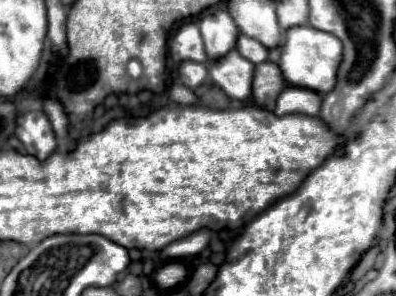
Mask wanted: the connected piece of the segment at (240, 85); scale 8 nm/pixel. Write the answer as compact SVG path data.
M239 51L227 53L223 59L211 61L209 75L211 79L237 101L247 101L251 97L251 81L253 81L255 65L241 57Z

